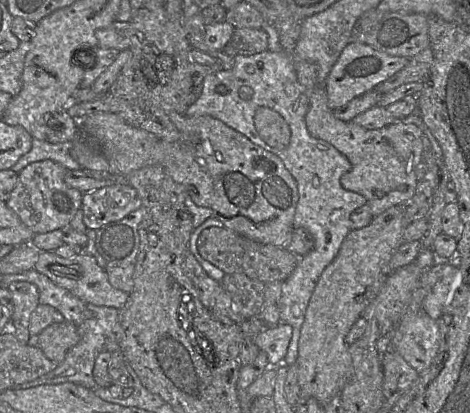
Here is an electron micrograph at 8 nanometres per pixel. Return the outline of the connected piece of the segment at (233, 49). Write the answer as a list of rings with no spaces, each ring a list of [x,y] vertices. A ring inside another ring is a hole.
[[[234,28],[223,51],[230,56],[253,55],[267,50],[268,41],[268,33],[263,28]]]

